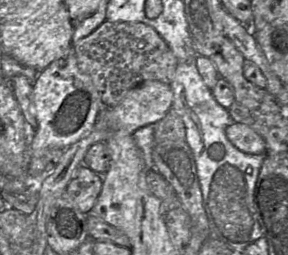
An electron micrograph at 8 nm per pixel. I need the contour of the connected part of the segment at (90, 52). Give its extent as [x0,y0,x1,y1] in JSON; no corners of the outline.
[73,21,177,107]

